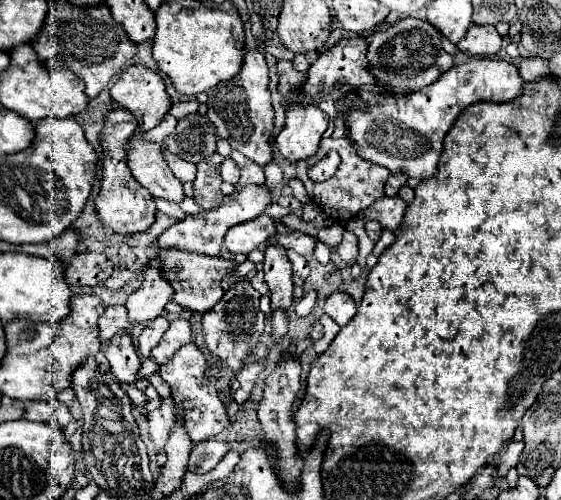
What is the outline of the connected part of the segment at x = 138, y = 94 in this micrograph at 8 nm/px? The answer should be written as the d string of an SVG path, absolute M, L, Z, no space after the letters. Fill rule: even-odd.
M145 65L125 69L109 95L119 107L135 115L141 131L157 127L171 107L163 79Z

